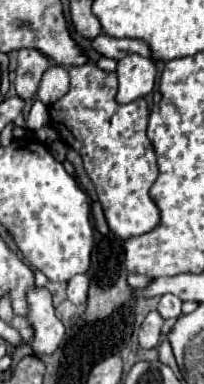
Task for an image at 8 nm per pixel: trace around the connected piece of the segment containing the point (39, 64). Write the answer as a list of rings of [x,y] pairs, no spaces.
[[[20,50],[18,52],[18,68],[16,68],[16,94],[22,100],[30,100],[38,86],[44,70],[50,66],[50,60],[38,50]]]

